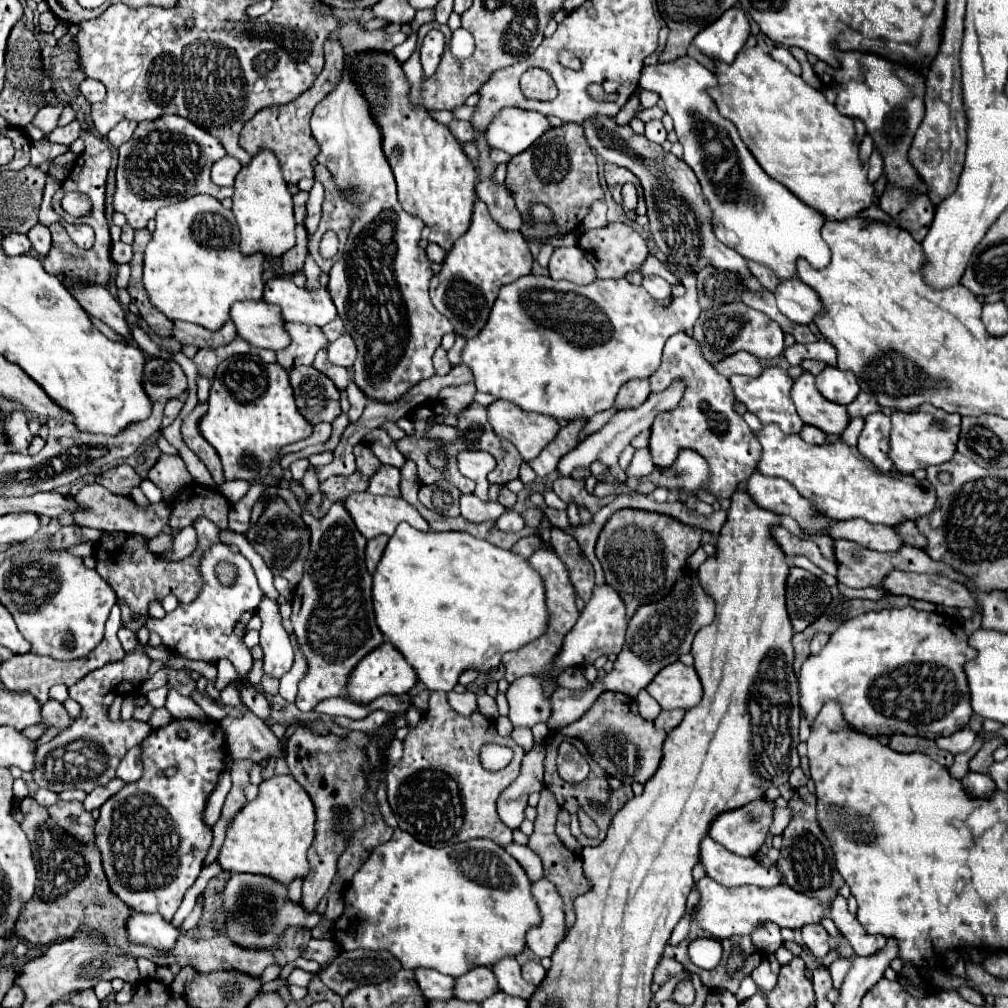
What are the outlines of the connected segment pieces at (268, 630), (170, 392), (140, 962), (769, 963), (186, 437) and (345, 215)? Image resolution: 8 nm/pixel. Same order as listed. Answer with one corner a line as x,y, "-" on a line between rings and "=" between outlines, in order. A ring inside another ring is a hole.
264,596
256,614
262,620
260,646
264,650
264,672
274,678
282,678
294,662
294,648
280,618
280,606
276,600
=
154,358
146,362
144,390
148,392
152,402
178,398
186,388
186,374
172,358
=
143,957
137,958
136,962
142,980
150,980
154,978
157,966
153,962
149,962
=
768,954
760,962
760,966
752,972
752,980
756,982
758,990
772,990
776,986
778,972
780,972
780,964
776,962
774,954
=
198,404
194,408
194,412
190,412
190,416
186,420
182,420
182,440
184,444
206,464
206,468
210,470
214,482
220,486
224,484
224,472
222,472
222,464
220,458
216,454
216,450
200,436
198,424
200,424
200,416
204,416
204,412
208,410
206,404
=
316,166
314,168
314,178
322,182
324,186
324,204
322,204
322,218
320,218
320,226
316,230
316,234
312,236
310,244
308,244
308,250
310,254
314,256
316,264
324,270
324,272
330,272
330,266
334,264
334,258
330,260
324,260
318,252
318,246
320,246
320,240
324,236
326,230
332,230
338,234
338,240
340,240
340,252
342,254
342,246
346,244
346,238
348,238
348,232
350,232
350,224
352,224
352,214
356,212
356,208
344,198
340,196
336,184
334,184
334,178
330,176
328,168
324,166

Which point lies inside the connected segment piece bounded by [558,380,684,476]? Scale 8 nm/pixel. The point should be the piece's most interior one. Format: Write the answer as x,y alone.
606,445

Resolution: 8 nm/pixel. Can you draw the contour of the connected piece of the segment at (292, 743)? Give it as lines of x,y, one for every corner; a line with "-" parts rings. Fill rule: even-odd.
296,726
294,734
288,738
286,744
286,754
284,760
292,772
292,776
296,778
296,782
308,790
314,806
316,806
316,838
314,844
308,852
308,860
310,860
310,874
304,880
302,886
302,908
306,912
314,912
318,902
328,894
328,888
336,876
336,860
338,856
344,852
346,844
352,838
352,830
358,830
364,826
364,812
360,808
360,798
364,794
366,788
366,776
360,772
360,764
364,762
364,754
362,748
350,748
346,752
336,752
336,746
340,744
340,736
334,734
316,734
312,732
308,726

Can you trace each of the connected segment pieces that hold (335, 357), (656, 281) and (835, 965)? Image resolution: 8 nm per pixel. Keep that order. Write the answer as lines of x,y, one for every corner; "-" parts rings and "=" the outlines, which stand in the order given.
344,334
338,340
328,344
328,360
332,364
350,368
354,358
356,358
356,344
354,344
354,340
348,334
=
644,276
642,286
644,286
646,292
652,294
656,300
664,300
664,298
670,298
670,296
672,296
672,286
670,286
666,280
662,280
660,276
=
855,957
850,958
839,958
838,960
834,961
831,966
829,967
832,981
833,981
833,987
835,989
840,989
840,986
842,985
842,982
848,972
848,970
852,966
852,962
854,961

